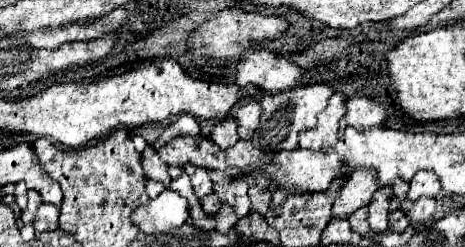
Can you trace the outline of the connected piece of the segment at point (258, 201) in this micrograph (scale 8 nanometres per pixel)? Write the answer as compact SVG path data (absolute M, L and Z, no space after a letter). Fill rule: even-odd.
M249 188L249 198L251 198L251 212L257 212L265 216L269 204L271 204L271 192L261 192L261 188Z

